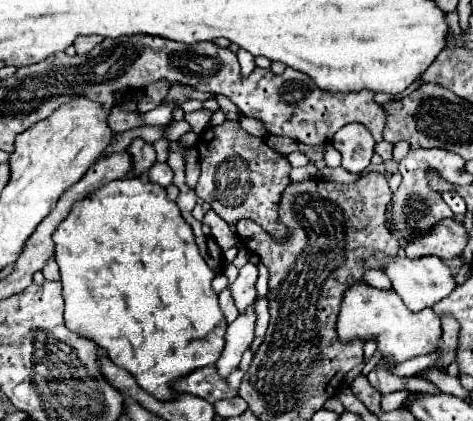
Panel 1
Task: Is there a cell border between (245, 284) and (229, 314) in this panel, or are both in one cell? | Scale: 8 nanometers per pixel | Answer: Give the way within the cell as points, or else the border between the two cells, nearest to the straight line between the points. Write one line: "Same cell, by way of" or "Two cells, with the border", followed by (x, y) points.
Two cells, with the border (231, 282), (230, 289), (233, 295), (234, 303), (236, 304), (236, 307), (238, 308), (239, 312)

